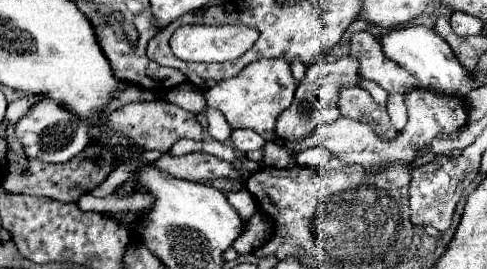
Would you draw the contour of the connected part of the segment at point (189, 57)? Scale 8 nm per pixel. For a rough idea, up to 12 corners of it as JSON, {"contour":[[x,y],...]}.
{"contour":[[180,27],[182,61],[232,61],[258,39],[252,27]]}

